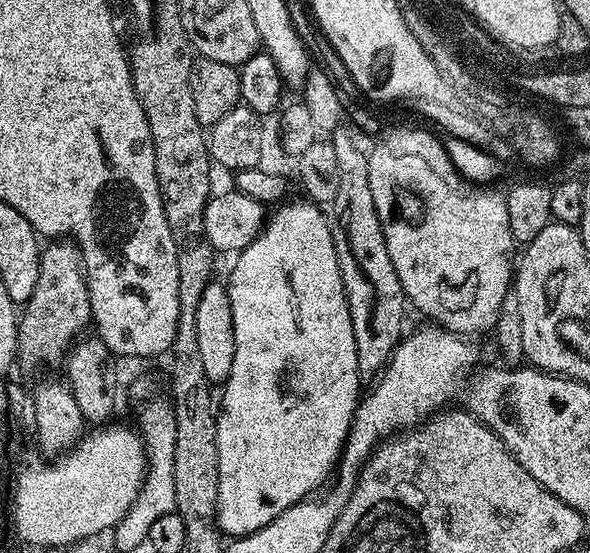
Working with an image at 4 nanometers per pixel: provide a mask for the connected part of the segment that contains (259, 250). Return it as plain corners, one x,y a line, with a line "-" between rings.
308,200
300,201
286,201
281,204
286,204
286,206
278,205
276,207
278,210
268,215
257,239
247,249
236,255
237,263
233,266
233,275
227,278
231,316
235,320
235,360
231,363
229,378
223,383
225,395
222,398
220,395
217,416
217,443
219,444
217,524
221,527
222,535
225,536
250,534
263,528
268,522
278,518
287,508
294,506
296,502
306,501
310,495
320,491
330,481
340,459
341,449
345,446
345,438
349,435
353,414
357,411
357,403
363,394
363,389
361,390
363,379
359,372
359,360
355,356
355,332
351,328
349,301
339,272
337,245
333,243
334,227
328,217
325,219
321,215
322,207
318,203

